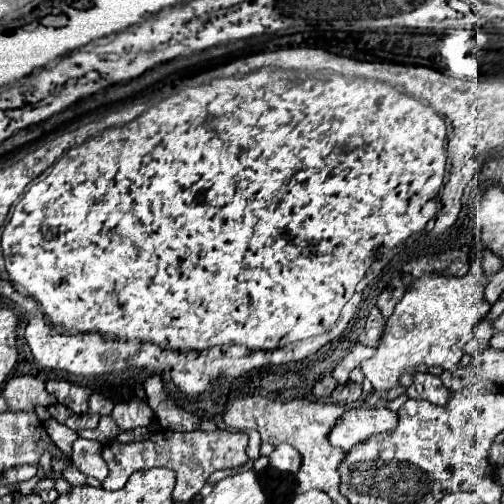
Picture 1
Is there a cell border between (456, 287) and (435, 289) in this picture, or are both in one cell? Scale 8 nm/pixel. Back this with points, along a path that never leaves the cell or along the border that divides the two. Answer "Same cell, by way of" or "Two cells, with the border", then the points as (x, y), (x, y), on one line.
Same cell, by way of (450, 287)

